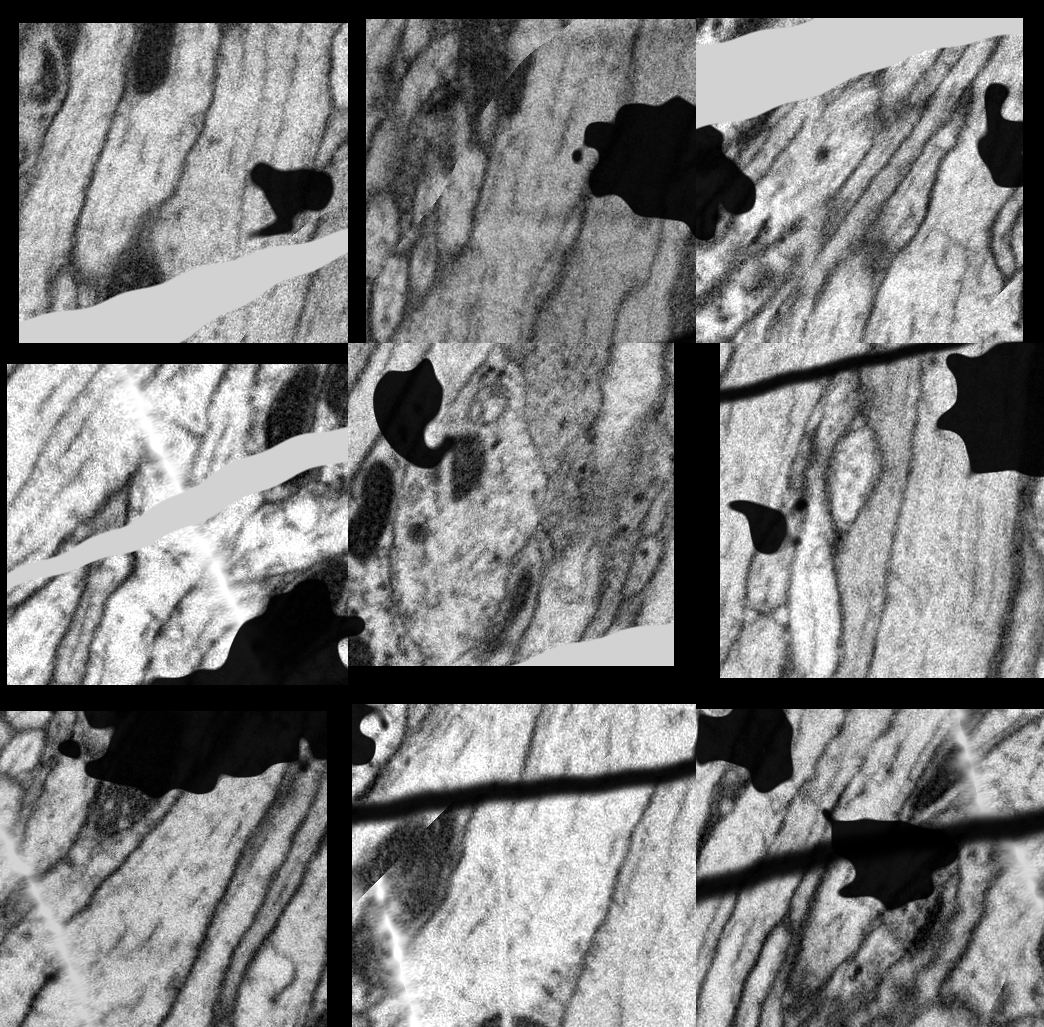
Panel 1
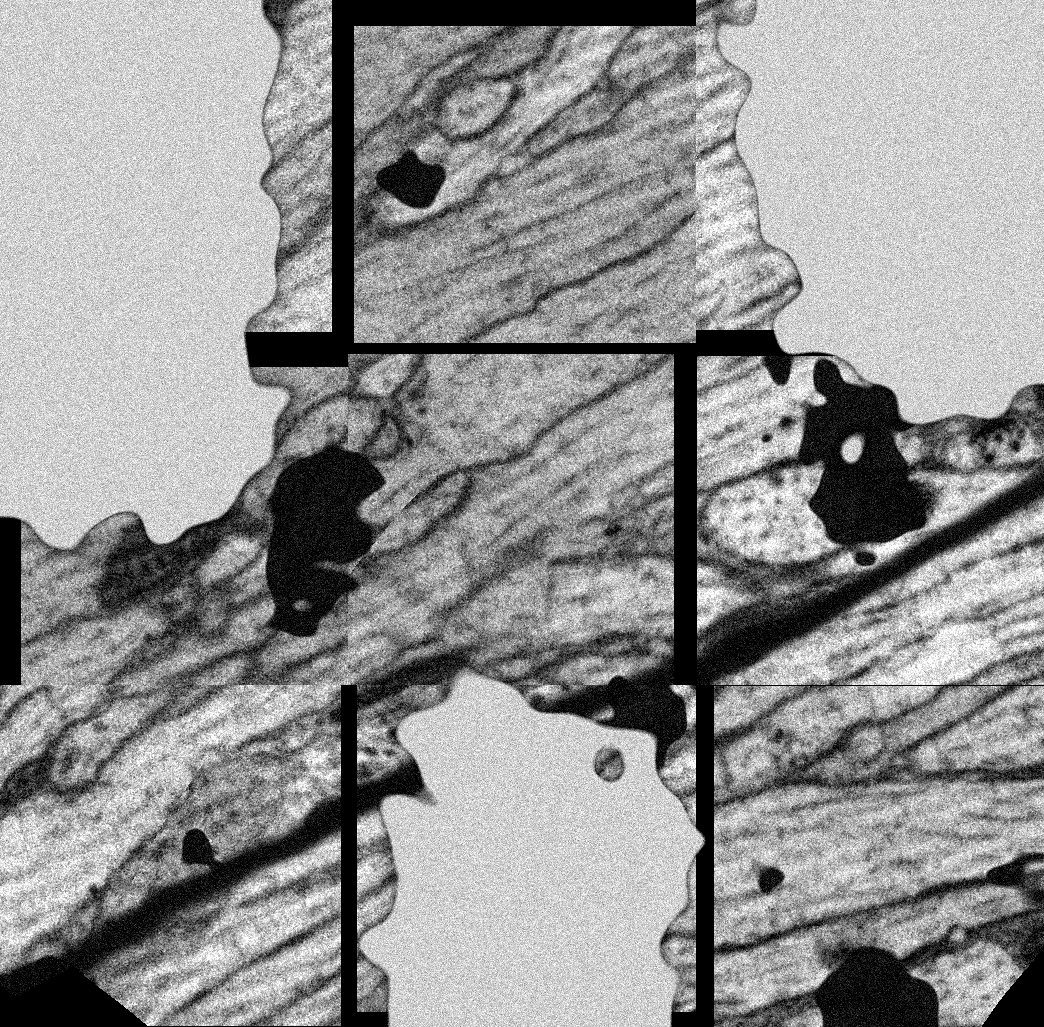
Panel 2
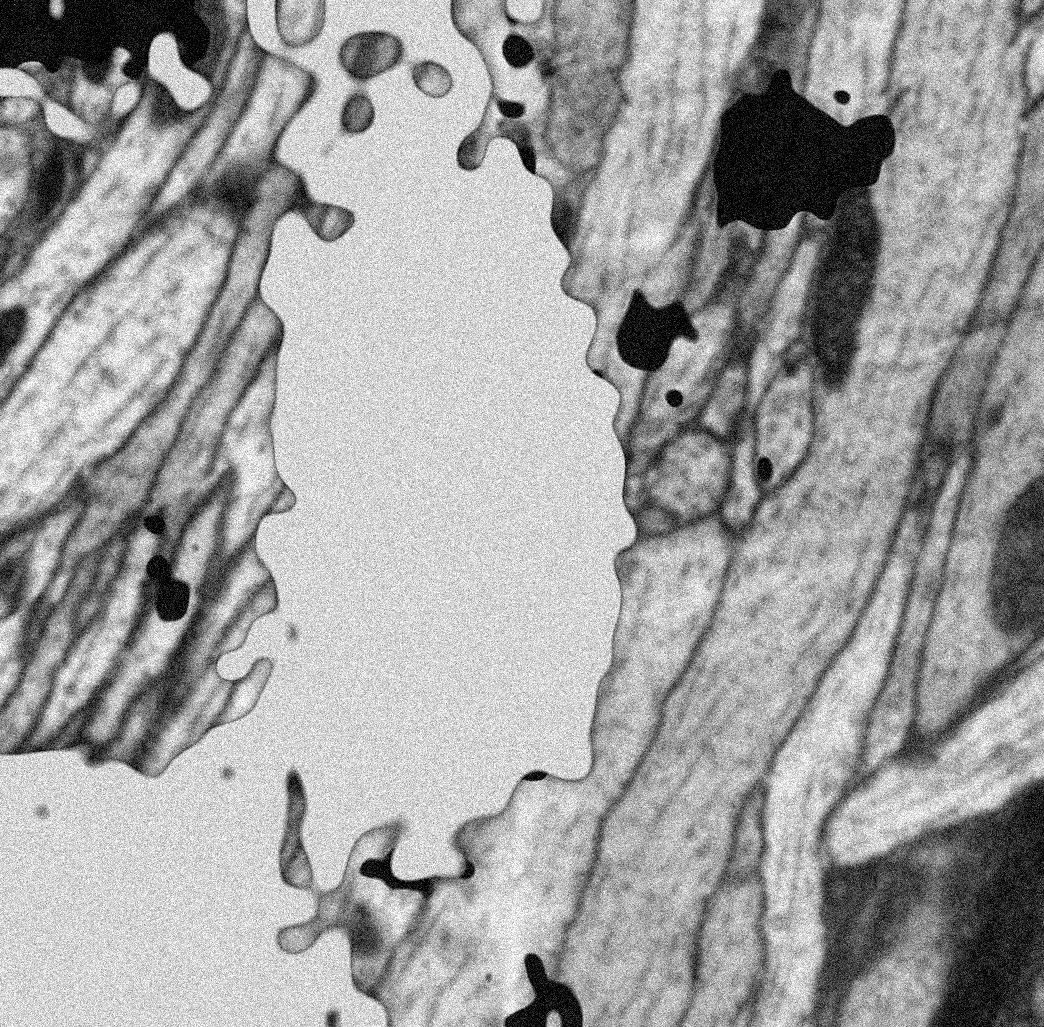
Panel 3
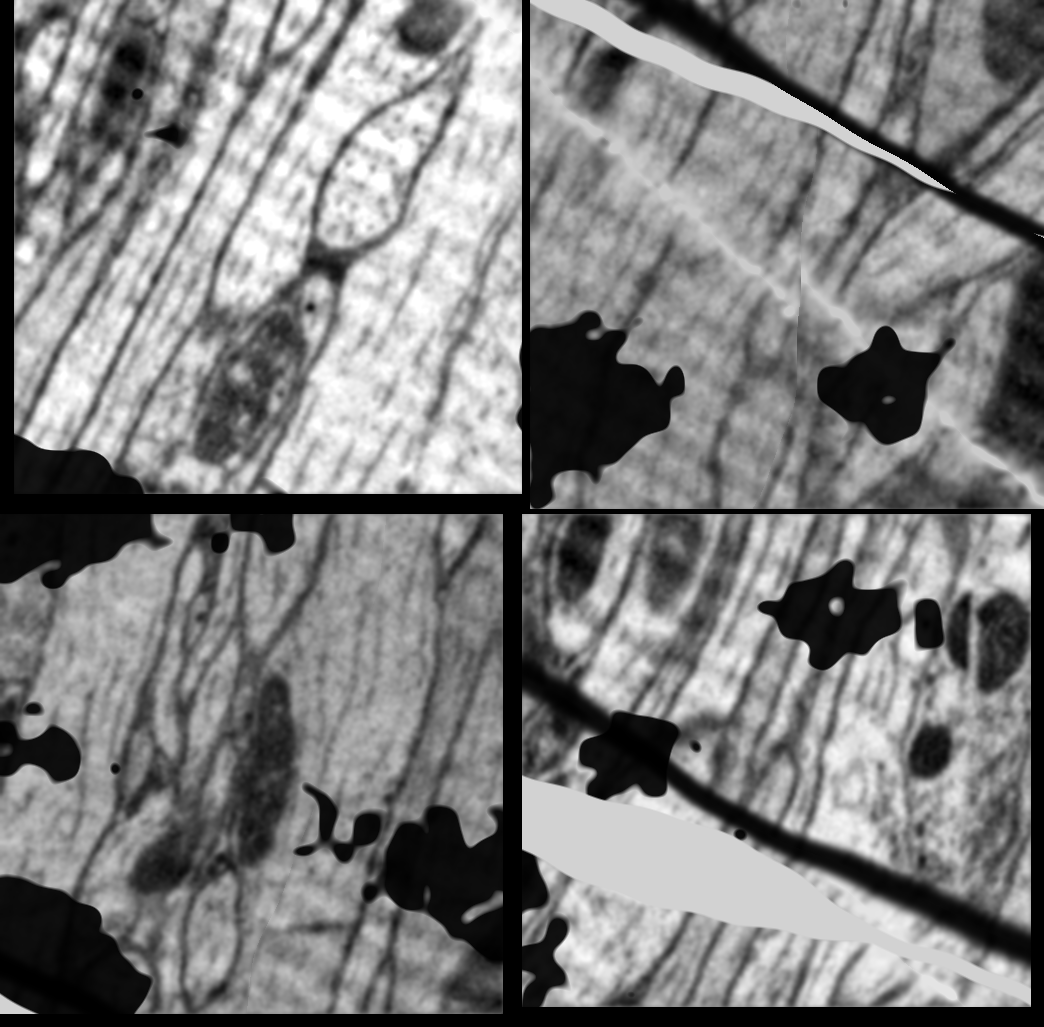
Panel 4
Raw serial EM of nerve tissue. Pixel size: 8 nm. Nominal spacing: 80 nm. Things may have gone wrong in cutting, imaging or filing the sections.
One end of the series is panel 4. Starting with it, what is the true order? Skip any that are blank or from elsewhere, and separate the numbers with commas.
4, 3, 2, 1

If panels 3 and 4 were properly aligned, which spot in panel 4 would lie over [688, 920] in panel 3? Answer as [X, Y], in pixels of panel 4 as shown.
[710, 449]

